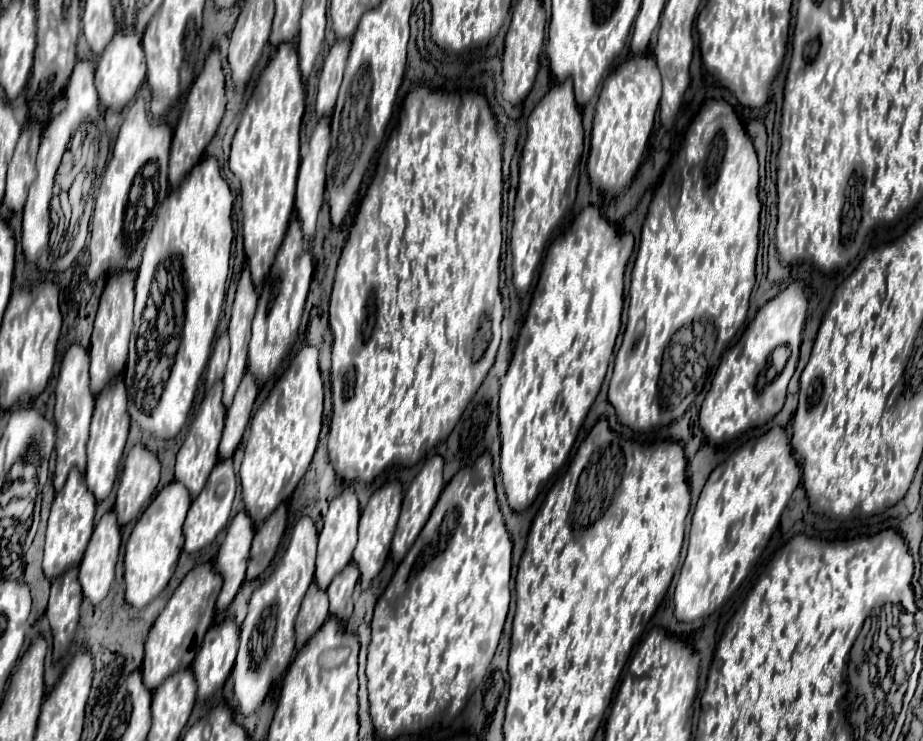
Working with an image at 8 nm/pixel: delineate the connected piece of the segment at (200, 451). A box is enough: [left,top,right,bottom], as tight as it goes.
[174,381,226,497]

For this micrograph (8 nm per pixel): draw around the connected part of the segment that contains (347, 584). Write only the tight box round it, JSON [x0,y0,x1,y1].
[326,561,360,621]

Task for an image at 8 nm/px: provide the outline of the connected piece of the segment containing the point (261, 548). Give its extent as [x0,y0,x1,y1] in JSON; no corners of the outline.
[246,503,286,579]

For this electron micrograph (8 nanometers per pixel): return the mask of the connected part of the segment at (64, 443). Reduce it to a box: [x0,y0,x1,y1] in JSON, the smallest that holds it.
[54,341,94,491]

